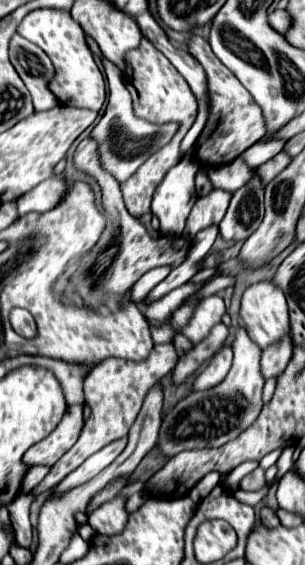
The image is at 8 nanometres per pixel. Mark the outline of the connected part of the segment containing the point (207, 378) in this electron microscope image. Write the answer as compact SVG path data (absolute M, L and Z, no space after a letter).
M223 346L215 356L213 360L207 364L207 368L195 378L193 386L191 386L191 392L199 392L199 390L207 390L207 388L213 388L217 382L223 380L223 376L229 372L231 368L231 362L233 362L233 352L231 352L231 346Z

